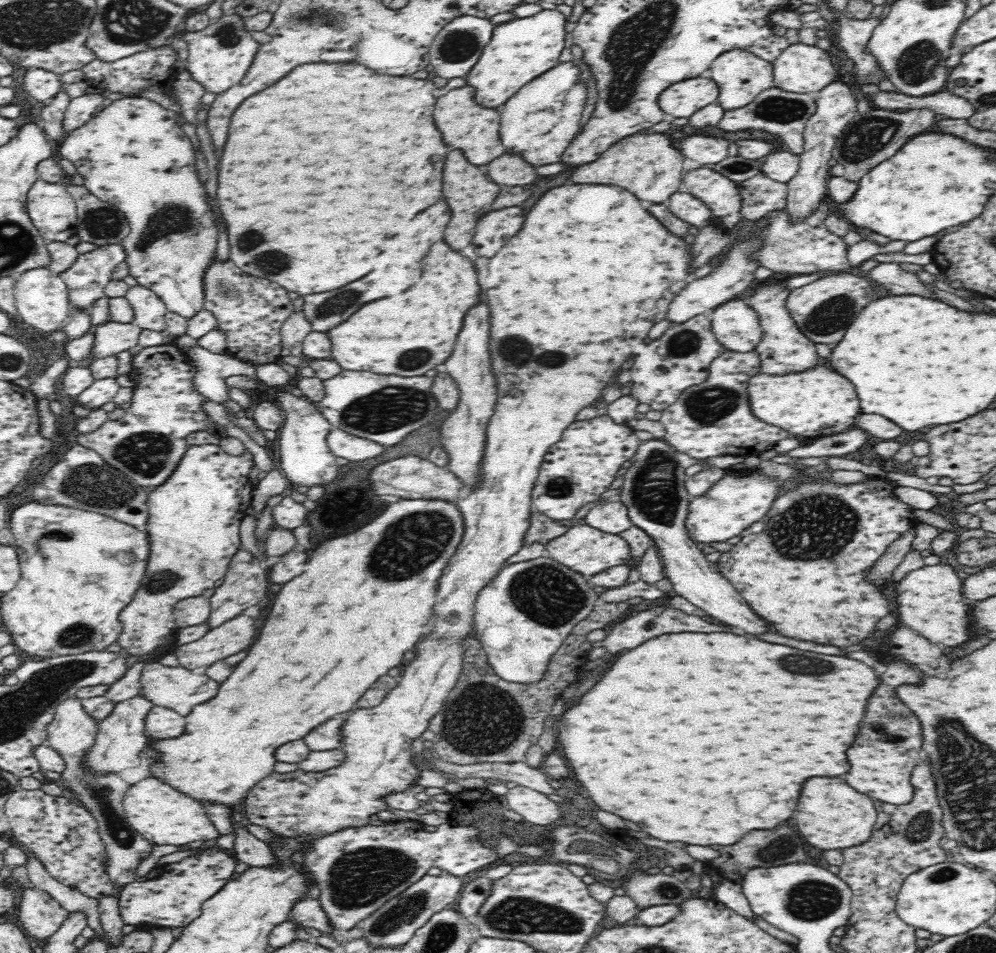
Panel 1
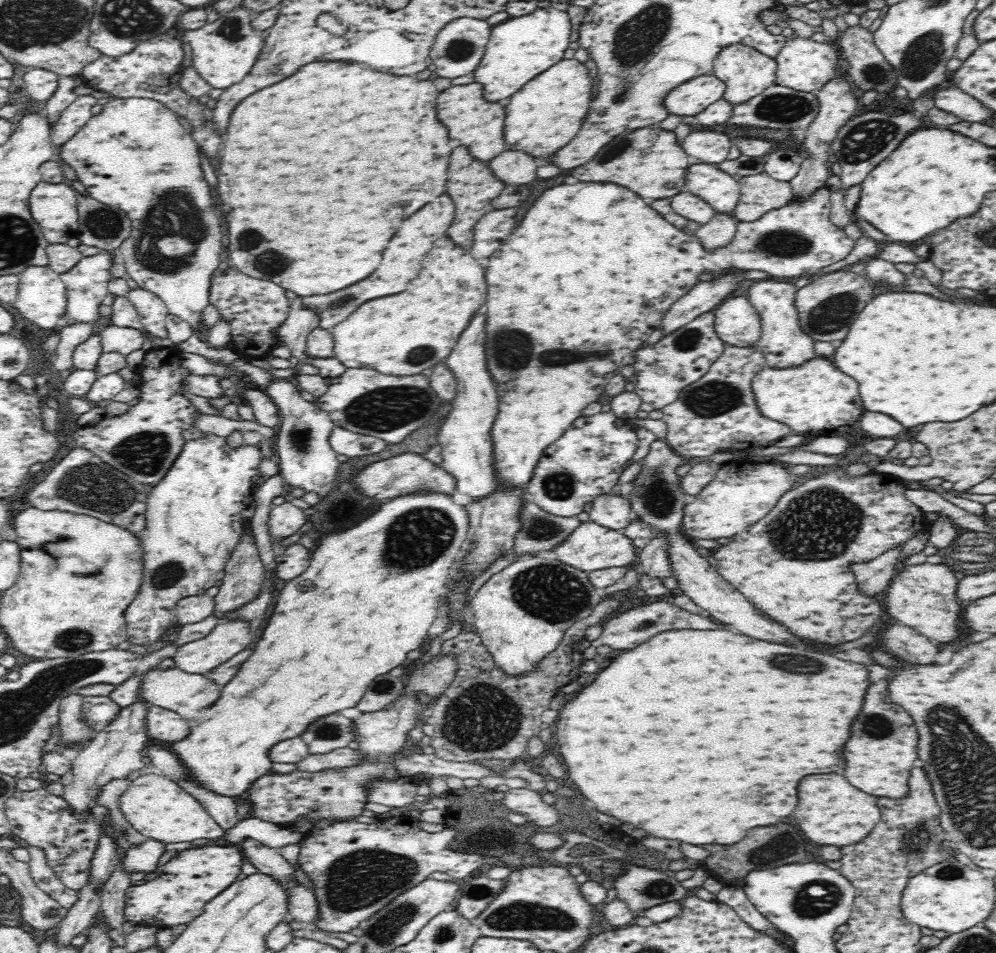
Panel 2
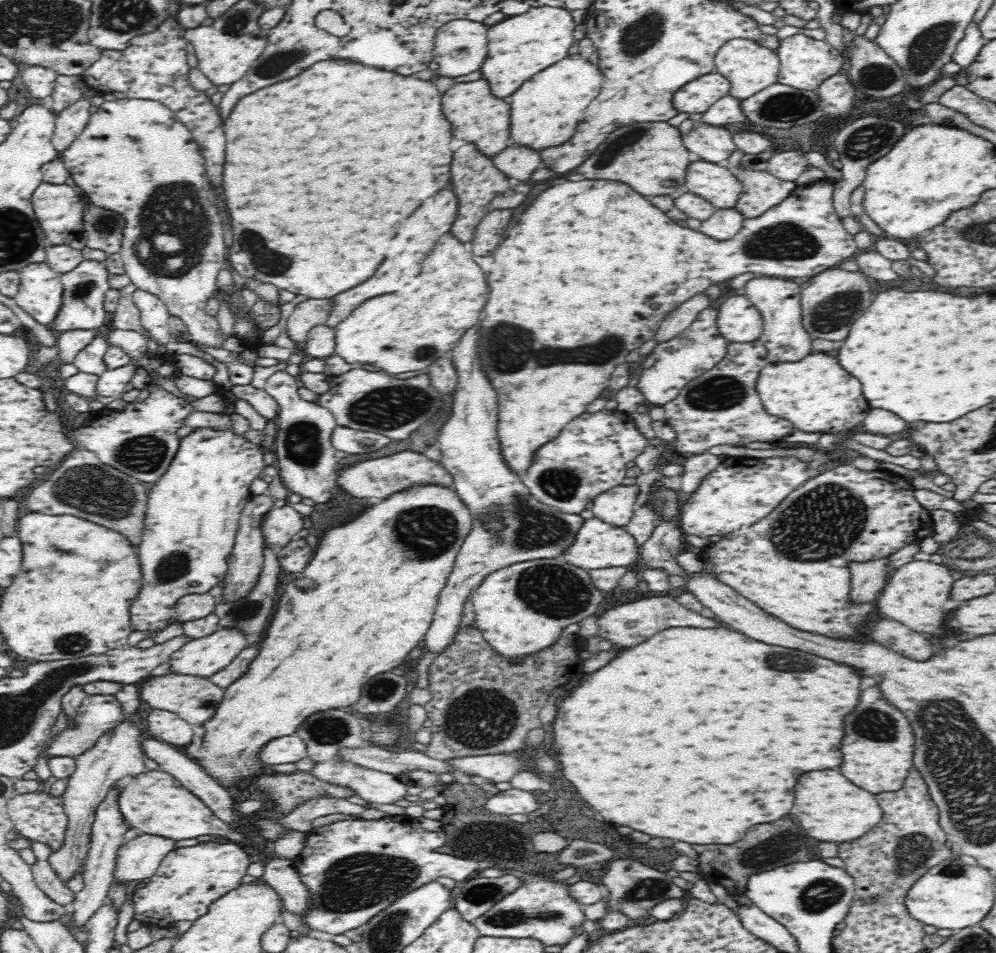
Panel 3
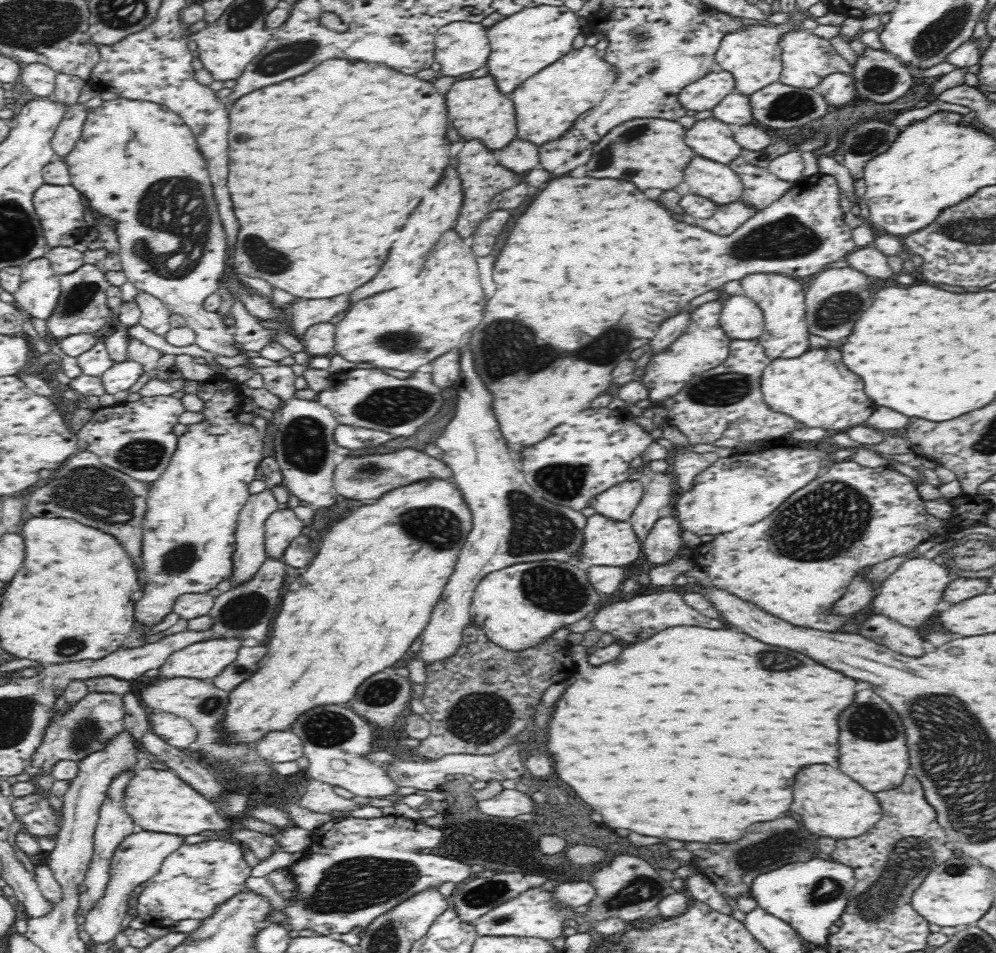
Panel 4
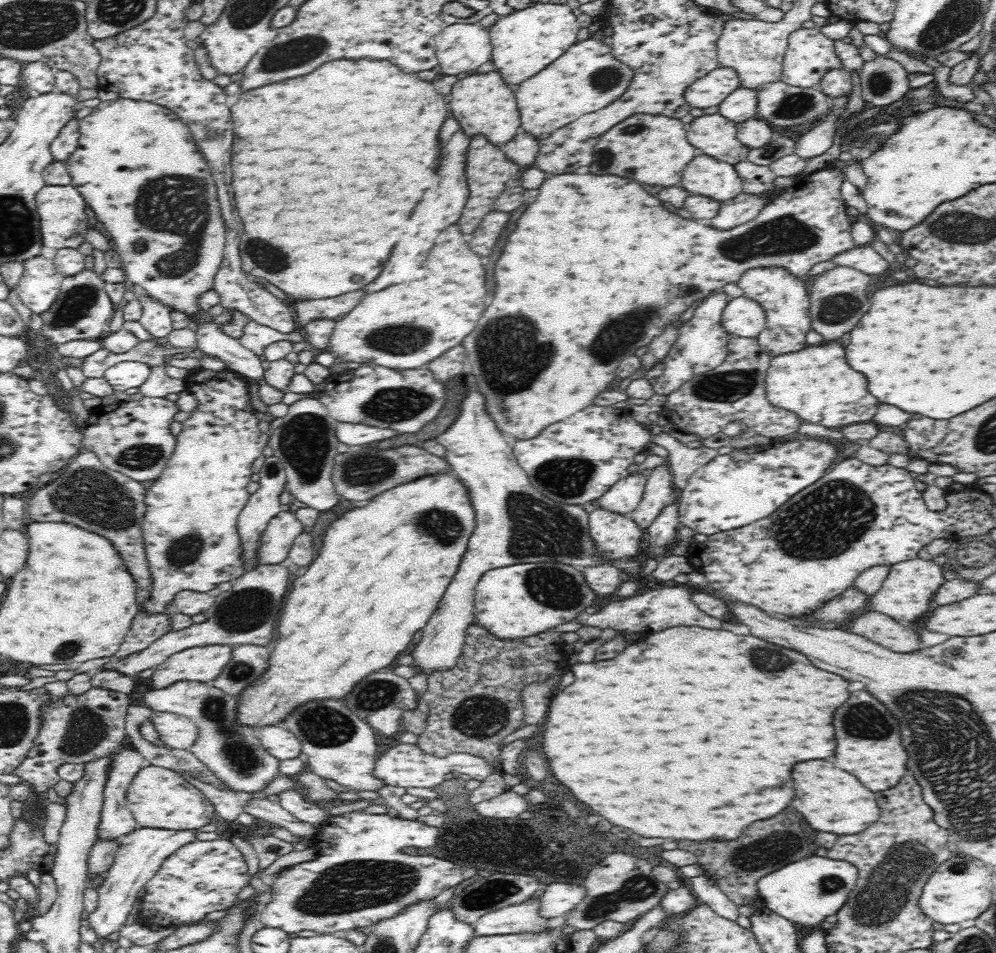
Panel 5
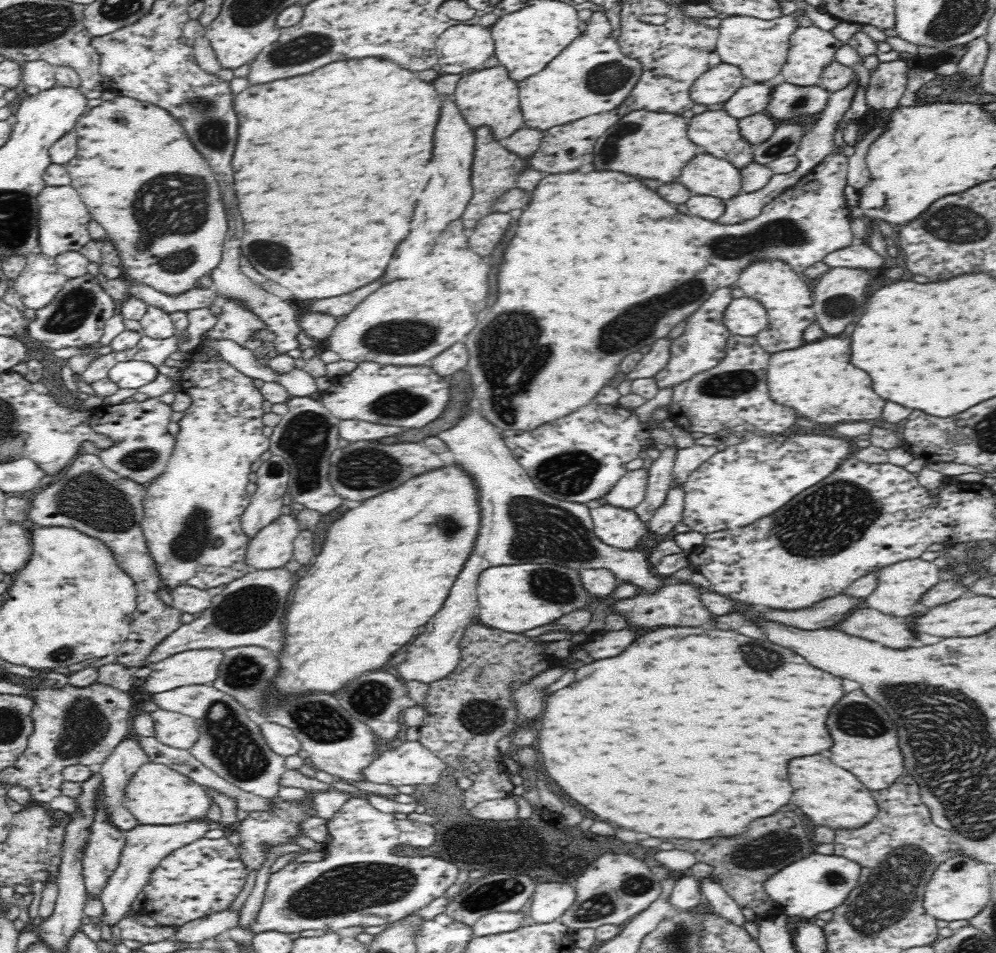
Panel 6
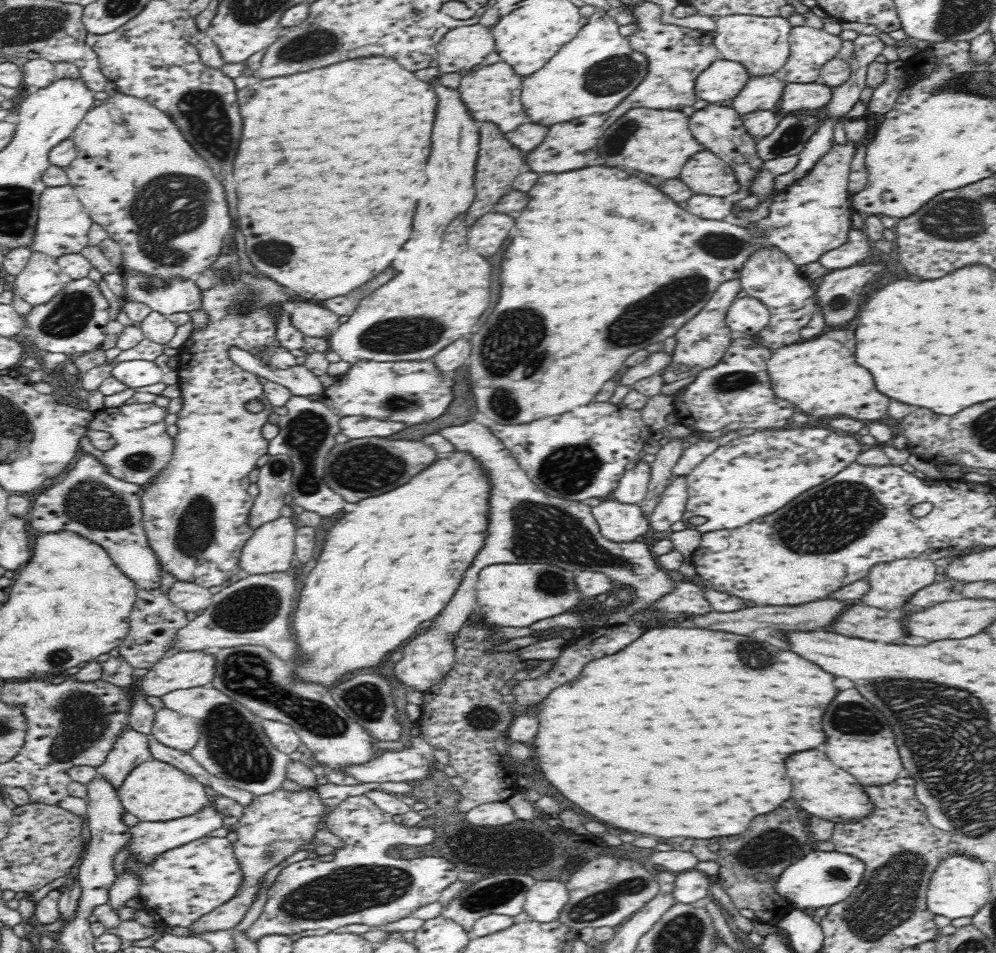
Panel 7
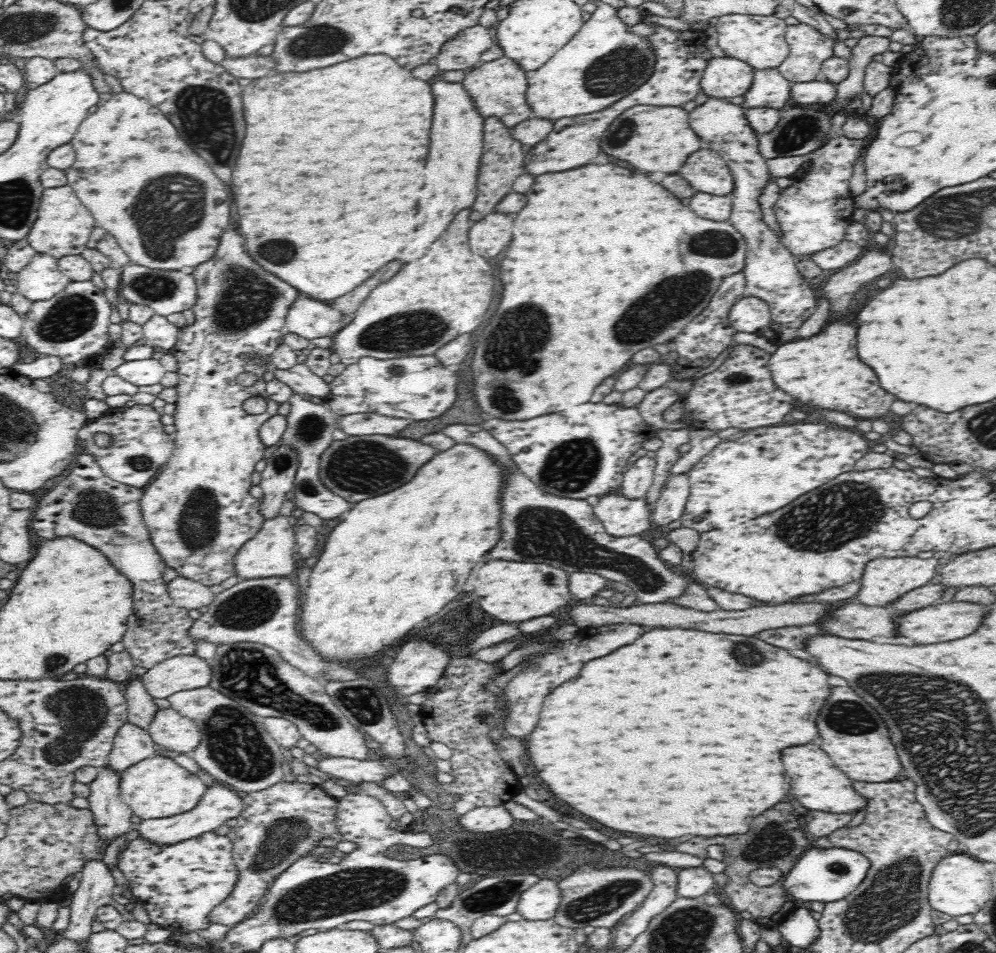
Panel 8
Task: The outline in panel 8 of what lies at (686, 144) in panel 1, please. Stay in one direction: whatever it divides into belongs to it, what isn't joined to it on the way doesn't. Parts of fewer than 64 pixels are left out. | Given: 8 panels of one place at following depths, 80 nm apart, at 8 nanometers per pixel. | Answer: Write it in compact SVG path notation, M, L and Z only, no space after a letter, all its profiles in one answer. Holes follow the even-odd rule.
M708 97L706 102L698 104L692 111L689 112L688 122L692 126L692 130L702 139L704 146L710 150L715 150L726 161L734 179L734 188L730 192L732 196L732 212L729 221L736 228L744 240L746 241L746 258L743 268L744 282L746 283L746 297L758 297L764 302L767 302L771 312L771 324L768 326L768 339L773 344L784 344L796 338L796 330L802 326L804 320L808 320L808 316L814 314L818 300L816 294L810 288L809 280L800 275L796 267L797 258L779 241L779 237L764 223L762 220L762 207L758 202L759 196L763 190L771 183L771 172L767 166L767 158L761 154L759 149L759 134L749 125L745 115L745 107L731 103L726 98Z

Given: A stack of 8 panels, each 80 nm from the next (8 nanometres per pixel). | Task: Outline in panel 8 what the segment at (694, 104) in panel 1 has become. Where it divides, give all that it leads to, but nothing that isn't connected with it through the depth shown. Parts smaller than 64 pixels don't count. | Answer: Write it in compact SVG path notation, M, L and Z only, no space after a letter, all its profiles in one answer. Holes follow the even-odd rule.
M712 57L701 80L701 89L709 97L734 98L749 91L754 80L755 68L739 58Z

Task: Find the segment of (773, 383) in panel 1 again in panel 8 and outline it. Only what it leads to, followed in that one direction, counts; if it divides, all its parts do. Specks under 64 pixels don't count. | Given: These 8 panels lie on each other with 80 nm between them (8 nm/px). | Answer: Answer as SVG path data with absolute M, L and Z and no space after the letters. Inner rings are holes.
M834 320L828 326L822 328L822 332L814 334L812 338L798 340L798 342L788 342L784 346L777 348L769 360L770 373L778 389L788 392L790 396L798 398L800 402L816 404L820 408L830 408L830 410L844 410L850 408L856 416L862 418L876 418L882 416L890 410L890 404L896 400L894 396L886 394L882 386L878 386L878 378L870 366L866 366L858 354L856 354L856 326L852 326L846 320Z

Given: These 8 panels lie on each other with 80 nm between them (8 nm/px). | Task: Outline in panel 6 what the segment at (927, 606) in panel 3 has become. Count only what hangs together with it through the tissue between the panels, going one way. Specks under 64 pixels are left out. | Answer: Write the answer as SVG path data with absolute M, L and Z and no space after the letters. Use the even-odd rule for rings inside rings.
M920 557L896 562L890 566L878 567L874 570L874 575L878 579L876 588L860 606L870 606L880 612L894 614L894 616L910 616L914 614L912 608L919 608L920 604L916 606L916 602L920 600L920 596L940 582L940 570L932 561L929 562Z

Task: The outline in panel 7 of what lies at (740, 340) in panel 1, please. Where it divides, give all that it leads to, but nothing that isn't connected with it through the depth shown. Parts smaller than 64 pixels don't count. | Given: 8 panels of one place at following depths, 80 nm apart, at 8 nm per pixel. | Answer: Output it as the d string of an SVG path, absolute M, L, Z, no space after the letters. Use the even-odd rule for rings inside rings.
M743 297L732 303L726 315L726 322L735 335L756 336L768 326L770 315L768 307L761 300Z

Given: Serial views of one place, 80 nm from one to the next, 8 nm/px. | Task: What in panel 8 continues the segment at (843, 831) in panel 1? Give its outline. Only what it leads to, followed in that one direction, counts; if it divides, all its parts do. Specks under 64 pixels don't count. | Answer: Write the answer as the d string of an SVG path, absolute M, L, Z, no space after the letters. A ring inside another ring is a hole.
M816 744L790 746L782 754L782 762L786 774L790 776L792 794L798 798L798 802L802 802L804 808L840 814L840 812L857 812L867 806L866 799L854 790L853 783L846 778L846 774L838 770L828 758L828 754L820 750Z

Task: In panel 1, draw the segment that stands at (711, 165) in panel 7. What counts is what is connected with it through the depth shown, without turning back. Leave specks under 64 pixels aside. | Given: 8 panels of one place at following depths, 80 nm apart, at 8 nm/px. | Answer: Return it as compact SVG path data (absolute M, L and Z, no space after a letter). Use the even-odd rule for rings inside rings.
M709 166L691 169L683 174L680 192L693 194L713 212L713 222L724 221L732 230L744 221L740 218L741 194L737 182Z

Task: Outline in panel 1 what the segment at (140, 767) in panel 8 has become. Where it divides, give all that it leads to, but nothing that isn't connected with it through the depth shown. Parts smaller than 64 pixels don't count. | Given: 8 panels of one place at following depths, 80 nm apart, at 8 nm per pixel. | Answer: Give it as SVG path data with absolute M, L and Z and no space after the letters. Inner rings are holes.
M154 776L145 777L136 784L130 785L130 788L126 791L121 801L124 815L126 815L126 821L144 838L151 840L153 845L170 844L182 846L188 845L190 842L196 842L196 840L204 840L207 844L212 844L221 835L200 802L196 802L194 798L188 798L186 794L174 790L172 786L168 786L167 782L162 782Z

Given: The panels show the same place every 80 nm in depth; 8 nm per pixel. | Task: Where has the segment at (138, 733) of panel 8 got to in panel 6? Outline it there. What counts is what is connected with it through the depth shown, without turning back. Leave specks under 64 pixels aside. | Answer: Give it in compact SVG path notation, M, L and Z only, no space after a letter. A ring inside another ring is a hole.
M131 733L110 752L106 762L95 767L103 784L103 801L112 824L124 831L138 826L136 817L124 805L126 784L140 766L150 762L139 743L139 737Z

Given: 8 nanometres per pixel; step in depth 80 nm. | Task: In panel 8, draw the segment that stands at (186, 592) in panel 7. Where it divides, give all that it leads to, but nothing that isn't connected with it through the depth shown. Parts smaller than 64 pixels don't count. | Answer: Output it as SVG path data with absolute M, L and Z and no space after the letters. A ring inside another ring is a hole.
M180 575L167 582L167 591L176 606L187 610L208 606L215 597L209 586Z

